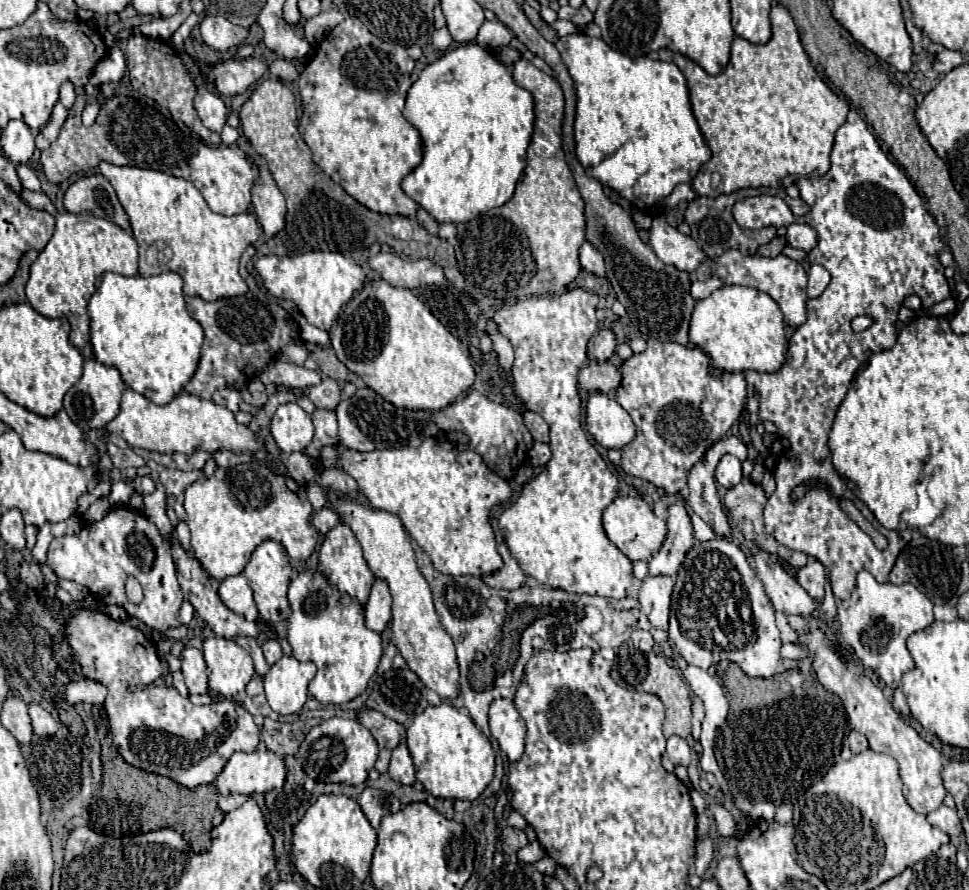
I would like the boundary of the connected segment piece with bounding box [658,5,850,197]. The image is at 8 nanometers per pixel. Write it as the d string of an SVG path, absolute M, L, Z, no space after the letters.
M776 5L770 11L772 37L764 45L754 45L746 39L732 41L730 65L720 75L708 75L694 61L670 49L660 49L662 61L672 61L684 73L690 91L692 113L700 125L700 131L712 151L712 157L702 165L700 173L692 181L692 189L698 195L718 197L722 193L732 193L744 187L780 187L784 181L796 181L802 177L822 177L830 169L830 151L834 145L834 135L838 127L846 121L850 111L848 103L838 97L820 79L812 67L808 55L802 49L798 29L786 7Z

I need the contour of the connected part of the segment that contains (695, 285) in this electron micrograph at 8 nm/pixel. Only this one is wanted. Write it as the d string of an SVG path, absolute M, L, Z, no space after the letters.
M692 277L692 297L694 299L706 299L714 289L722 287L722 279L718 277L710 277L708 281L698 281L696 277Z

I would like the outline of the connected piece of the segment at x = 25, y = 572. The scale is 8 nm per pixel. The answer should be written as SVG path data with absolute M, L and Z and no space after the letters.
M24 561L24 563L20 565L20 579L22 579L22 583L26 583L30 589L36 589L40 583L44 583L40 565L36 565L34 561Z

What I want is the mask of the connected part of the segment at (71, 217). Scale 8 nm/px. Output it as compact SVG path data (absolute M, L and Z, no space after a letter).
M62 211L56 213L56 229L52 239L30 267L26 297L40 315L50 319L66 317L72 327L70 343L76 349L82 349L90 339L90 315L86 307L96 291L96 281L106 271L122 273L126 277L138 273L138 245L134 237L112 221Z

